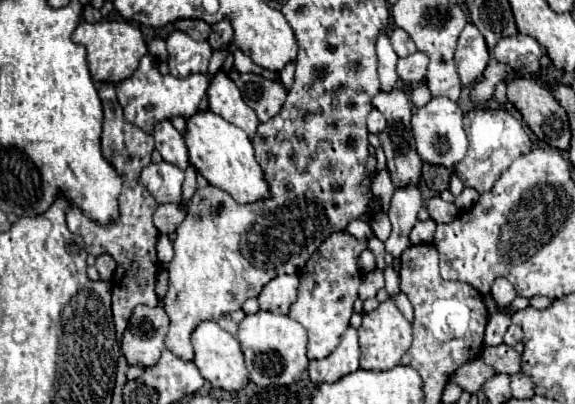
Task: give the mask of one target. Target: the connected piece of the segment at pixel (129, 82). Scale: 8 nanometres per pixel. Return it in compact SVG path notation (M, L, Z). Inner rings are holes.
M146 54L142 60L140 60L140 66L138 70L122 80L118 86L116 86L116 96L118 96L118 102L124 110L124 118L126 122L142 128L144 132L152 132L154 124L160 122L160 120L166 120L166 118L172 118L172 116L192 116L196 110L198 110L198 104L200 100L204 98L206 90L208 90L208 78L204 74L190 74L188 78L174 78L174 76L162 76L152 60L150 54Z

